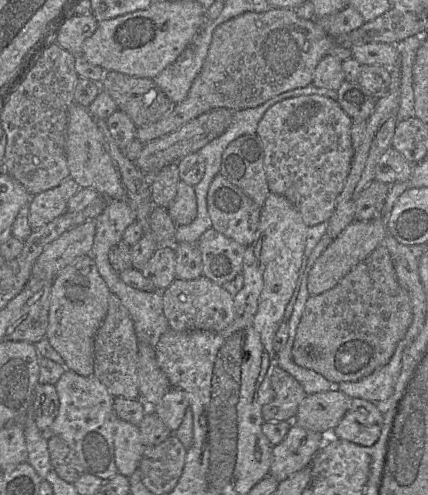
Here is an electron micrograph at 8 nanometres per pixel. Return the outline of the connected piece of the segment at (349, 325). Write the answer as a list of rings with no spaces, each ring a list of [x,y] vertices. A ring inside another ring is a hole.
[[[380,245],[335,287],[309,296],[294,338],[292,359],[332,383],[356,381],[390,361],[412,319],[410,297],[397,280],[389,251]]]

